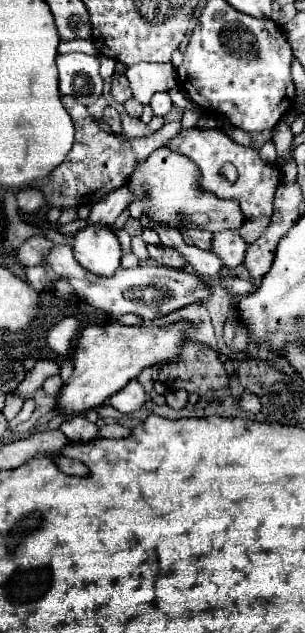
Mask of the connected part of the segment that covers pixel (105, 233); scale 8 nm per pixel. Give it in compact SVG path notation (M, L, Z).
M92 223L82 227L72 241L72 251L76 261L96 273L108 277L120 267L122 249L118 243L118 237L114 235L110 225Z

